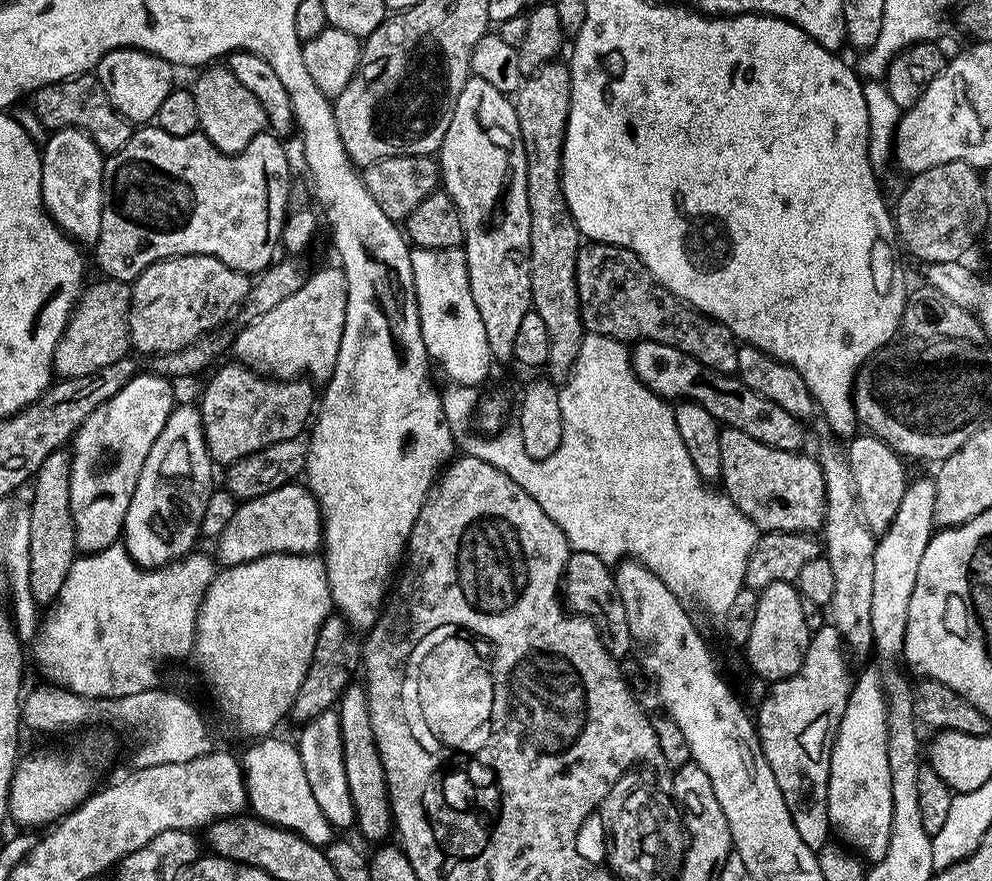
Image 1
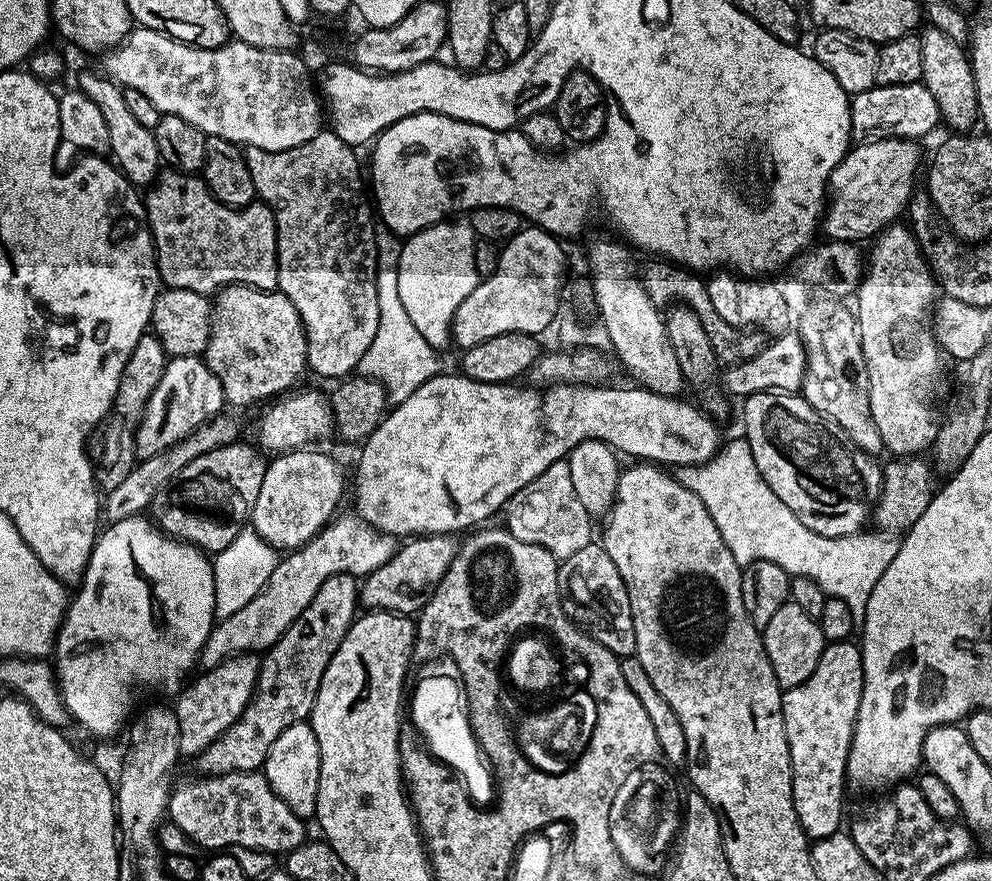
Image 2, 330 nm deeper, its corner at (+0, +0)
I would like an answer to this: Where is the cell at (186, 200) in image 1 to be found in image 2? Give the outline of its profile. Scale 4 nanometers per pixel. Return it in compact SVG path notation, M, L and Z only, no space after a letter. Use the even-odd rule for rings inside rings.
M175 170L165 171L147 192L144 211L148 213L148 229L152 231L156 265L164 288L215 294L228 284L245 284L247 288L257 288L263 292L277 291L276 223L267 204L253 202L244 208L229 208L216 200L199 175Z

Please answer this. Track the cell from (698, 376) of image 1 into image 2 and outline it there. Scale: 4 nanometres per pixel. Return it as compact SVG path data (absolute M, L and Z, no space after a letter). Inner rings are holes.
M763 392L762 394L750 394L743 397L744 404L744 432L754 462L758 466L758 474L762 474L762 478L766 482L766 486L770 486L770 490L774 490L774 494L778 494L778 498L782 498L782 502L786 502L786 506L790 506L790 510L794 510L794 514L798 518L798 522L802 522L802 526L810 526L810 530L814 530L814 534L822 534L826 538L838 538L839 536L855 536L865 531L864 524L873 519L876 501L880 498L880 487L884 485L884 473L881 465L877 463L873 457L868 456L858 446L854 446L854 442L846 434L846 430L842 430L842 426L824 419L824 415L818 410L814 410L814 406L810 406L810 402L804 400L803 395L793 394L791 392Z

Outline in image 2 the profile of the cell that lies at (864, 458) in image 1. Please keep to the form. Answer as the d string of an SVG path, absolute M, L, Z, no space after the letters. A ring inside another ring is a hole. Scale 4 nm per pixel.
M893 222L875 237L873 244L876 245L872 248L872 256L870 252L867 257L864 279L854 293L854 315L860 325L866 374L870 378L870 414L874 414L878 434L882 434L884 447L889 453L892 451L893 457L915 456L927 453L933 447L942 423L941 417L936 417L936 403L948 392L948 372L944 369L946 356L936 342L930 323L930 309L938 300L938 285L911 227Z

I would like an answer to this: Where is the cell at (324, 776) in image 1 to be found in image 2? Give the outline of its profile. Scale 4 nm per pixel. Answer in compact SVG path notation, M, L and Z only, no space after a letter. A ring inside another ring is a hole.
M301 722L294 726L286 726L278 738L274 738L274 746L270 746L270 754L266 754L263 769L268 785L298 814L300 819L308 822L316 815L318 806L318 782L320 781L320 747L311 723Z

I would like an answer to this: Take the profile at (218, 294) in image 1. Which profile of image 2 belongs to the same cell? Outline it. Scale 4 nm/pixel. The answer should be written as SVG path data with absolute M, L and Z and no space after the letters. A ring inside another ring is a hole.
M228 284L215 293L212 300L212 329L202 359L214 378L222 382L224 399L231 407L233 404L236 408L248 408L259 400L268 402L283 397L297 387L296 379L308 368L308 339L302 318L298 310L294 310L294 302L279 290L263 292L247 288L245 284Z

